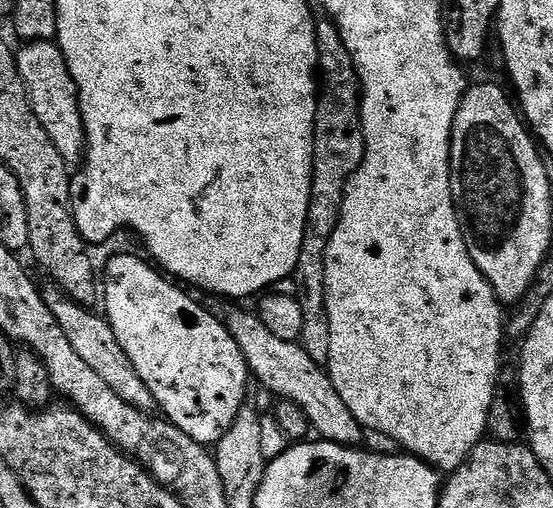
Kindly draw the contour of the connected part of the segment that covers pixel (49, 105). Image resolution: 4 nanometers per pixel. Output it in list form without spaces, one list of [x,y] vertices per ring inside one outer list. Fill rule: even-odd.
[[[55,41],[30,42],[16,50],[16,63],[34,108],[34,116],[38,116],[38,124],[46,128],[54,148],[58,148],[58,156],[62,156],[69,167],[79,167],[84,161],[84,121],[80,111],[80,95],[76,92],[64,53]]]

